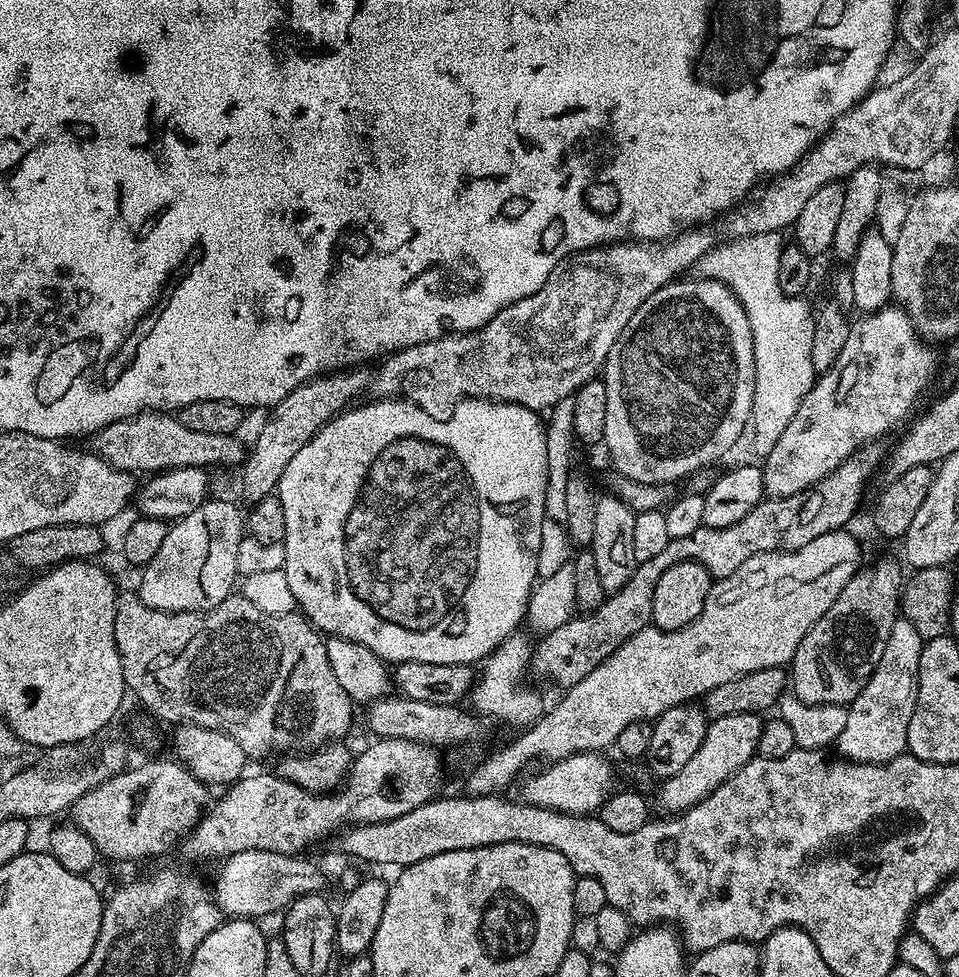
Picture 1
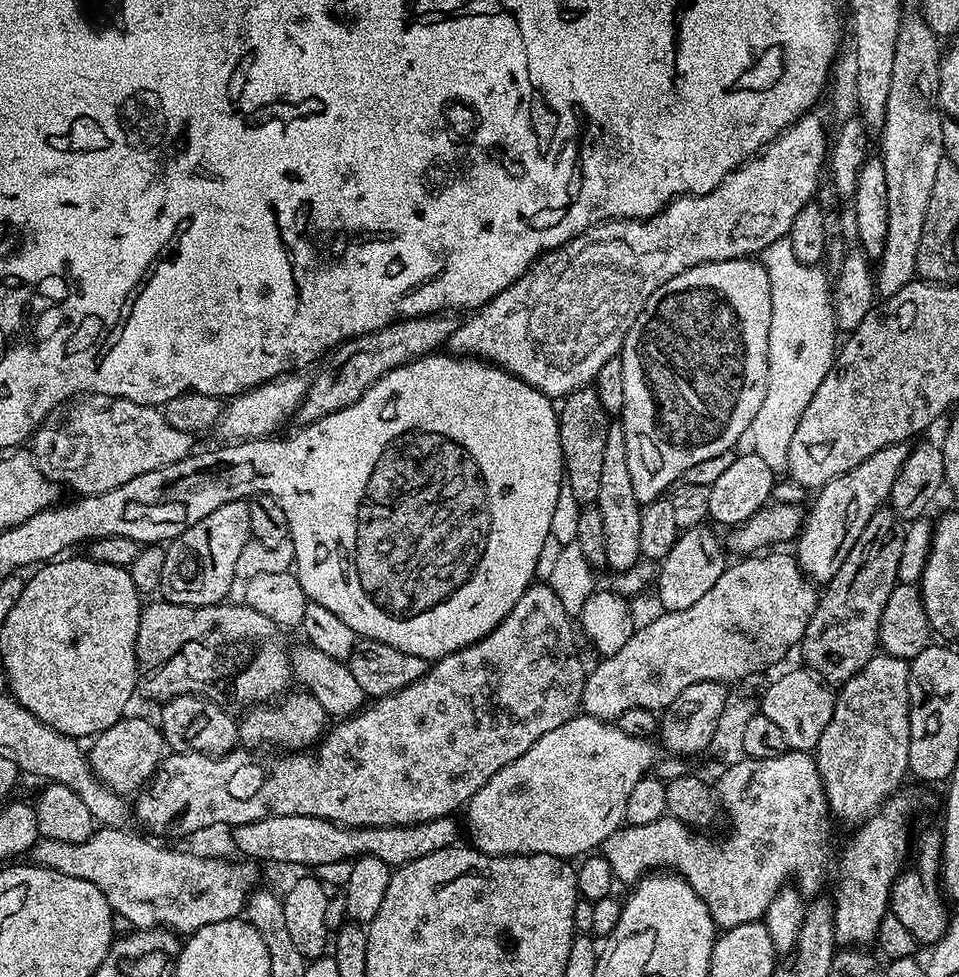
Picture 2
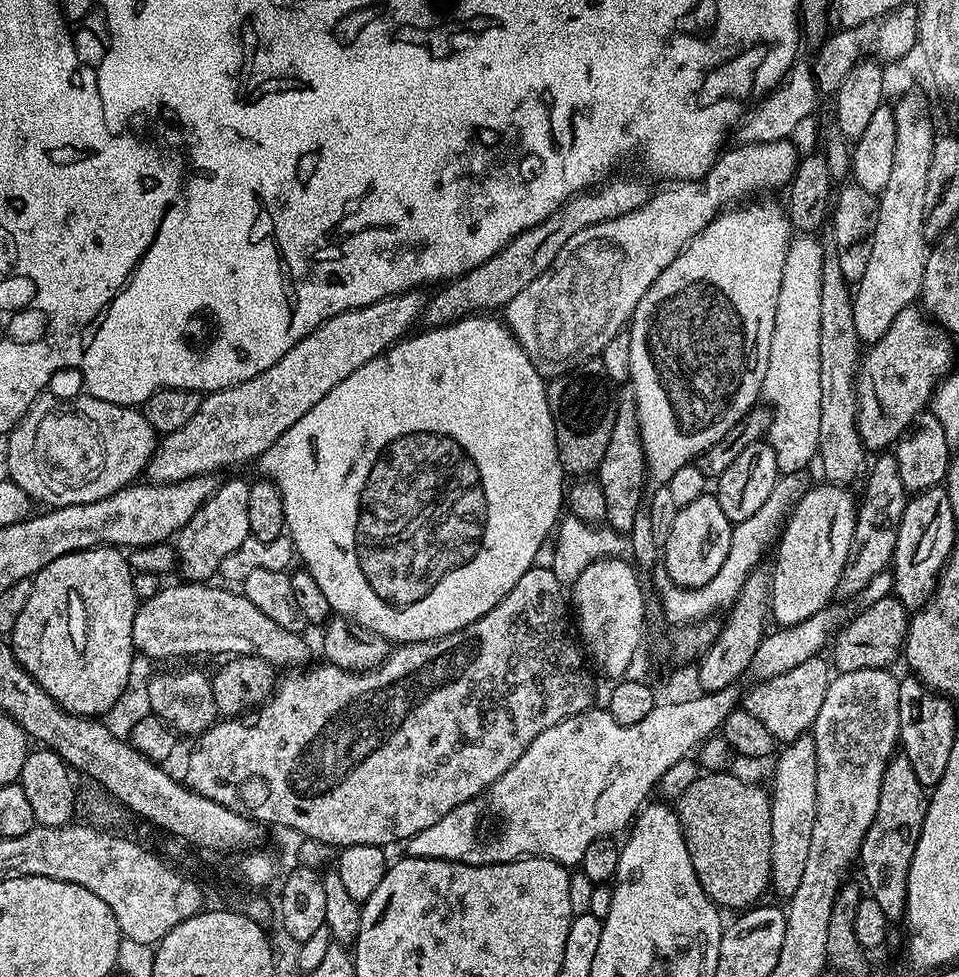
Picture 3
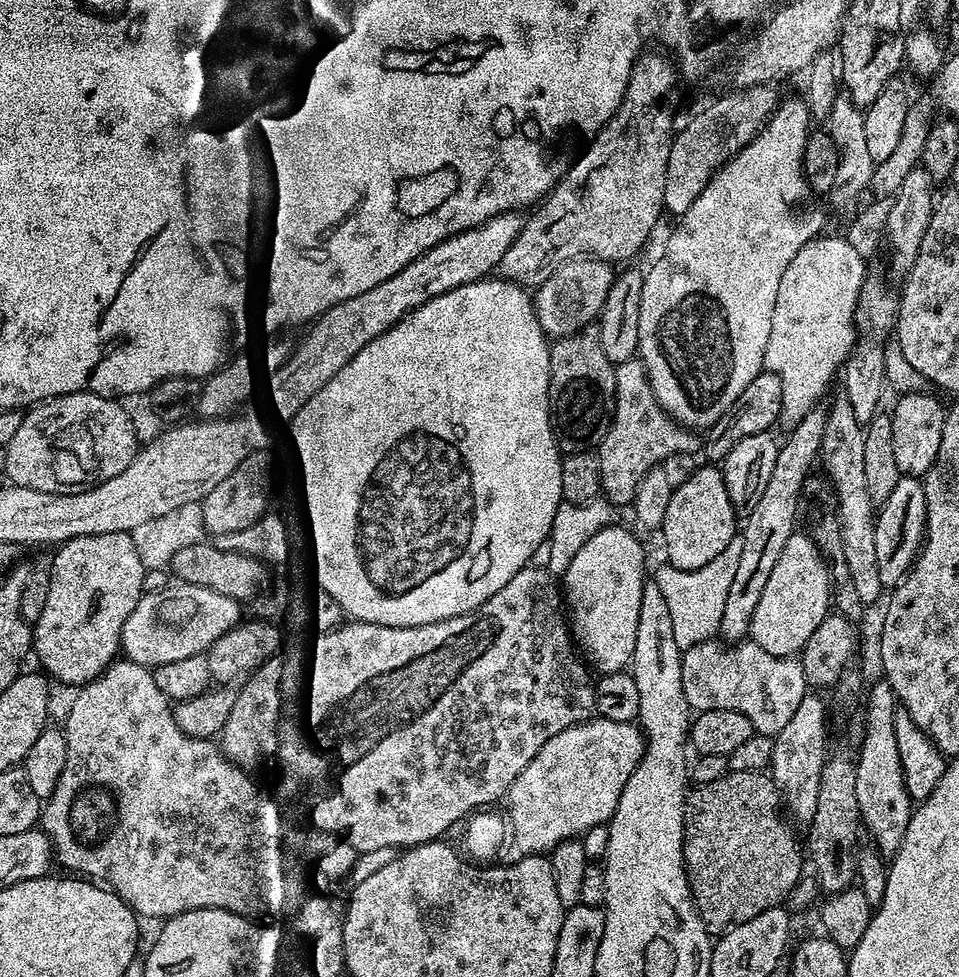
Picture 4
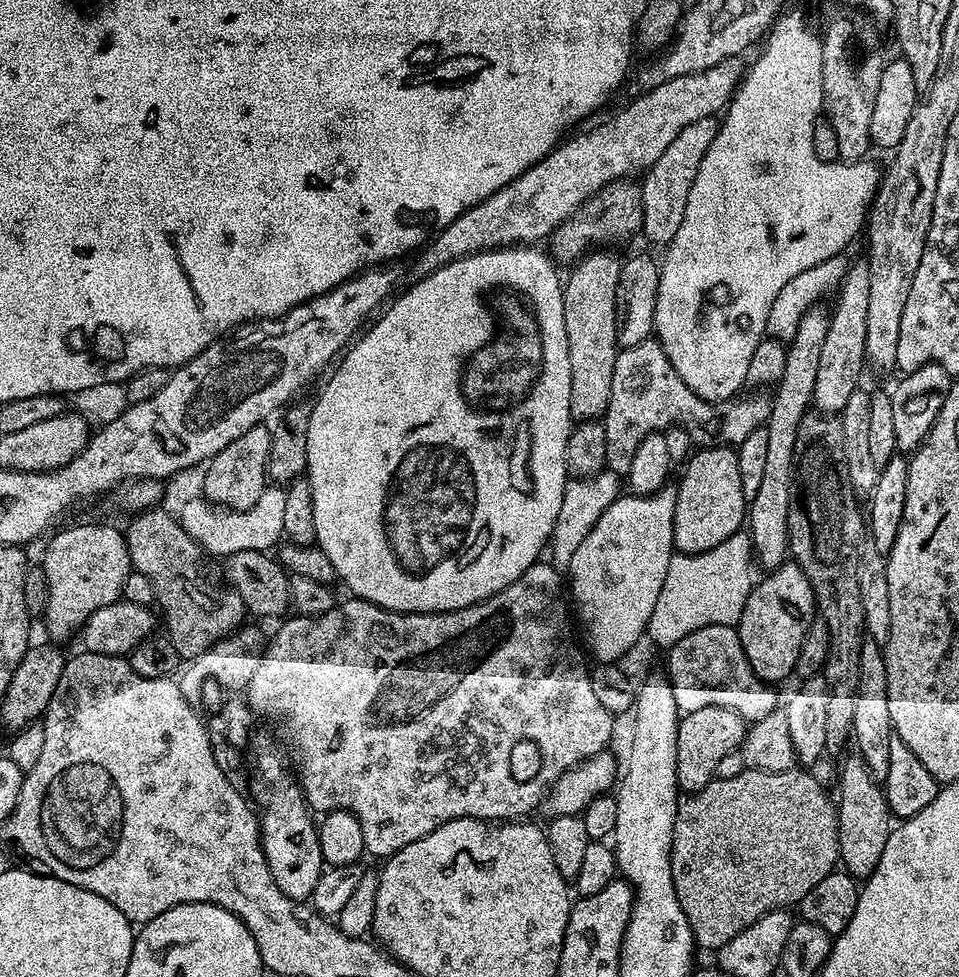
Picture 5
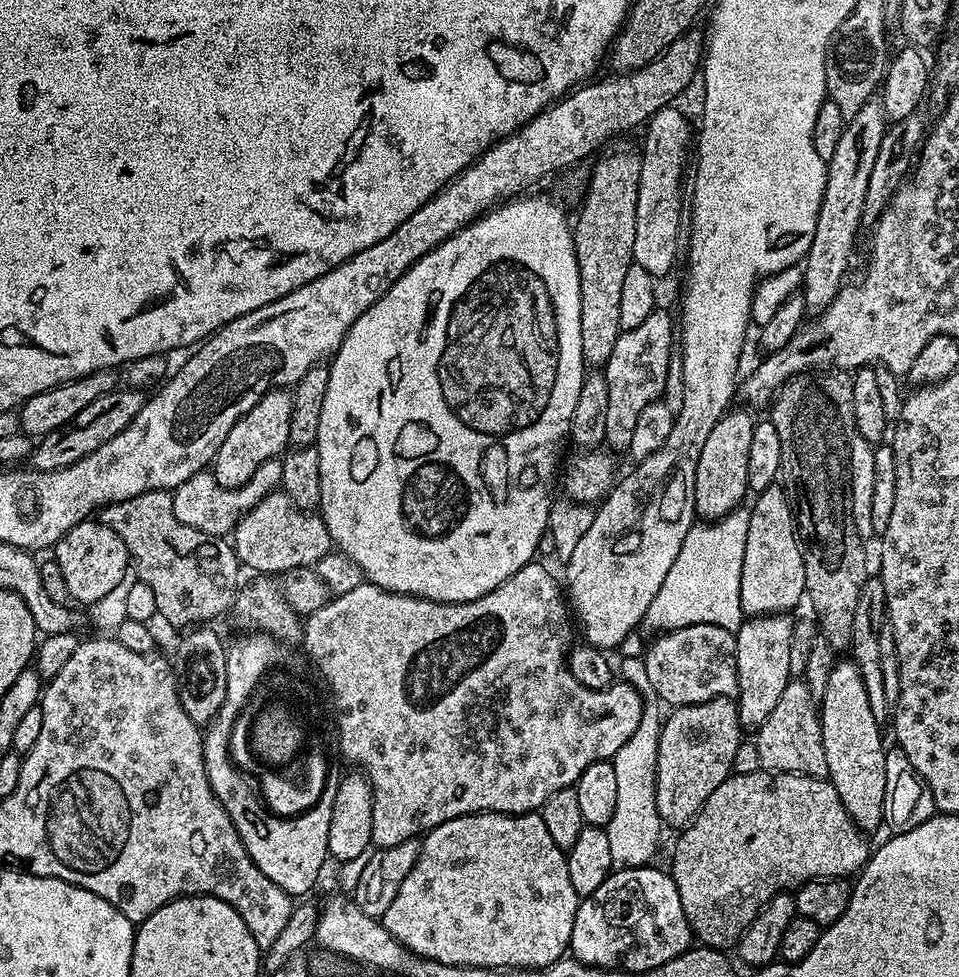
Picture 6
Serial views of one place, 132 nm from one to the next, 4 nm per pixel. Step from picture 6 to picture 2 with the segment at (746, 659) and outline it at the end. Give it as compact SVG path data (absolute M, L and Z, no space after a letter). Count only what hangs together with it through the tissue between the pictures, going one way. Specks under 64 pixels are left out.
M907 443L886 446L815 493L816 501L812 509L807 509L806 519L795 541L794 555L805 575L817 585L826 585L834 574L838 574L838 566L842 566L846 554L854 550L858 534L866 530L866 522L870 522L874 513L889 503L894 478L898 478L898 470L902 470L902 462L906 462L909 451Z

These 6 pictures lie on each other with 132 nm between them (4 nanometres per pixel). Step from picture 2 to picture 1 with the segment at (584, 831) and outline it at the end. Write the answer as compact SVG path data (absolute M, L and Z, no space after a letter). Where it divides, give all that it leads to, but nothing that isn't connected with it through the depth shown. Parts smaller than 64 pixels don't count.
M576 752L570 758L551 761L547 766L541 767L544 768L541 772L523 777L519 785L519 799L526 804L553 808L556 812L569 812L571 816L599 813L600 807L614 788L614 768L604 758L599 752Z

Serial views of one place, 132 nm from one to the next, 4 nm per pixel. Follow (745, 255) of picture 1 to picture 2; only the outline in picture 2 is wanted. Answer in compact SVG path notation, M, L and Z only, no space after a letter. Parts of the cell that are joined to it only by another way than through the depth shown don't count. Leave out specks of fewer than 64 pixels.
M787 238L778 242L770 242L770 246L766 246L762 253L762 263L768 281L770 282L770 338L768 339L768 385L766 386L766 398L762 398L762 406L758 406L758 414L754 414L754 422L750 429L750 440L752 436L751 451L756 453L758 458L762 458L762 462L766 462L766 466L770 466L770 470L774 474L780 474L787 469L788 466L788 447L794 438L794 430L798 430L798 422L802 422L802 414L806 410L806 406L810 406L810 402L814 398L814 394L818 390L818 386L822 386L822 382L826 378L826 374L833 366L838 355L838 329L836 319L834 318L834 310L832 309L832 293L830 291L830 280L824 277L823 267L813 266L811 264L803 264L798 262L798 258L794 258L794 250L790 246Z

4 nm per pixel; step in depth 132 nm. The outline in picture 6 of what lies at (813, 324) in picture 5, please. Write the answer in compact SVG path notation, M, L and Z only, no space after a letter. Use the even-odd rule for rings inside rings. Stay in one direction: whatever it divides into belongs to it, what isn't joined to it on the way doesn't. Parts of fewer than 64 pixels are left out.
M879 99L868 100L866 106L862 106L862 110L845 123L842 139L838 142L837 149L834 150L834 158L826 162L828 177L822 206L818 212L818 226L814 228L814 242L810 242L808 255L802 261L804 273L802 295L805 313L824 312L826 306L834 302L834 298L846 283L844 275L847 274L848 267L852 264L852 255L856 252L856 235L862 232L862 206L866 206L866 186L870 183L870 174L873 173L874 162L878 159L878 148L882 146L885 127L886 117ZM779 483L762 490L753 500L748 508L750 530L746 530L740 605L748 618L784 614L806 596L806 566L802 566L802 550L796 537L794 505Z

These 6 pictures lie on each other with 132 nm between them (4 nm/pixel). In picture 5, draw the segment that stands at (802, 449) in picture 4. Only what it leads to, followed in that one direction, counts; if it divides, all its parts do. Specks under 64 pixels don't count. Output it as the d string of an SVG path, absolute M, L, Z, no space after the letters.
M860 262L847 269L840 284L836 305L831 305L826 330L826 342L822 342L822 355L818 361L818 374L814 377L812 404L821 414L839 414L846 406L850 394L860 387L860 375L866 369L866 309L870 302L870 270Z

